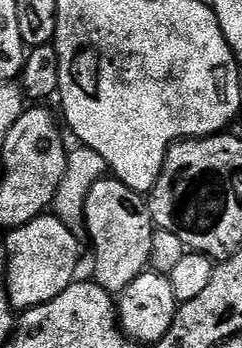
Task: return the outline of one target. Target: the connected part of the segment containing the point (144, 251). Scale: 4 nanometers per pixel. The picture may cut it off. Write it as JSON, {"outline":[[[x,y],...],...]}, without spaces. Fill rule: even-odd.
{"outline":[[[113,178],[96,181],[86,198],[85,226],[88,244],[94,247],[93,279],[106,292],[122,293],[141,272],[150,268],[152,234],[156,231],[156,225],[150,216],[150,205],[144,199],[143,193],[133,192],[128,186],[124,186],[124,182]]]}

